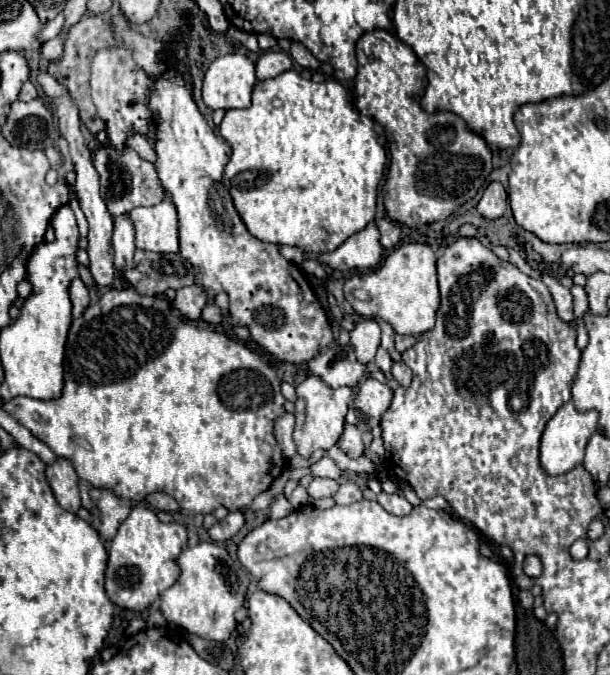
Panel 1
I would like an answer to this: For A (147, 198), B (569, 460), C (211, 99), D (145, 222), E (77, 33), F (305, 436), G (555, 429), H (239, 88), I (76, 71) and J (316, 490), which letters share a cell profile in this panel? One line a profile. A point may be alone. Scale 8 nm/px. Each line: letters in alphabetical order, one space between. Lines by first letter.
A
B G
C H
D
E I
F
J

